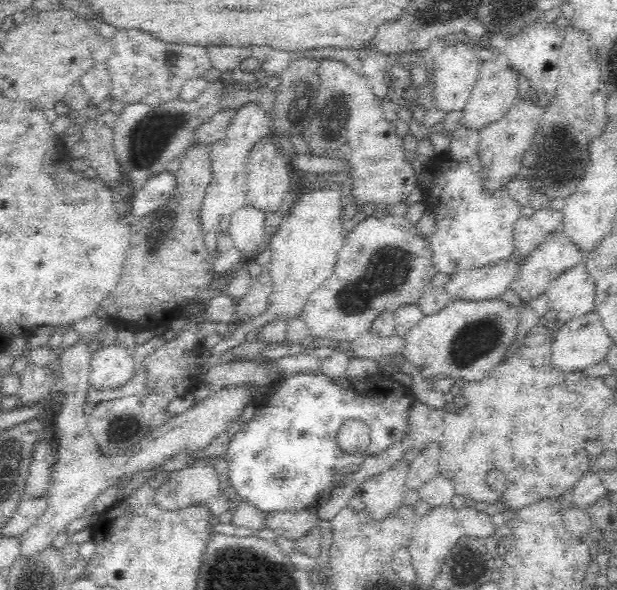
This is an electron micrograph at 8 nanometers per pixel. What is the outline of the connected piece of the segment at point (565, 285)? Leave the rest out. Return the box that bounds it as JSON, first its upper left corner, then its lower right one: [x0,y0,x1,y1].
[544,263,596,326]

